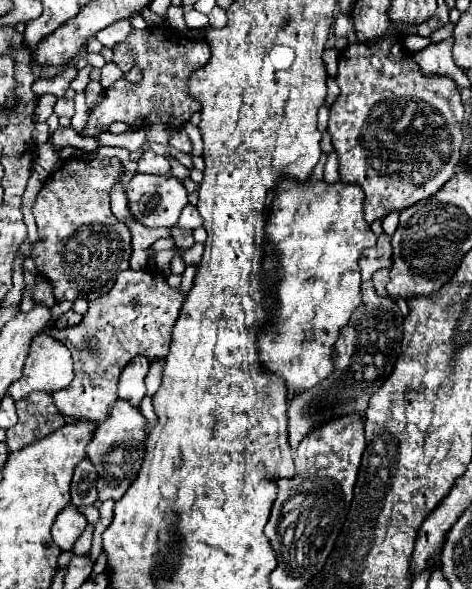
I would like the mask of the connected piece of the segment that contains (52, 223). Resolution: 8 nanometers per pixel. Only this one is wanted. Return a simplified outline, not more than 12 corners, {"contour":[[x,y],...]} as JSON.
{"contour":[[72,158],[32,206],[38,272],[94,300],[128,270],[118,158]]}

